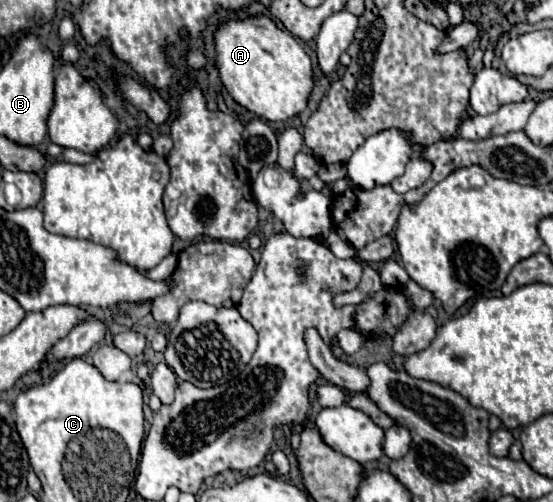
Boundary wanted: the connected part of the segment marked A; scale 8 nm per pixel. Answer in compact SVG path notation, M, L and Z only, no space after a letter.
M250 16L242 20L220 22L214 32L214 50L218 76L230 96L264 120L288 120L300 114L314 88L312 62L298 40L278 28L268 16Z

